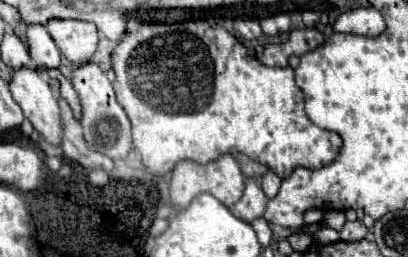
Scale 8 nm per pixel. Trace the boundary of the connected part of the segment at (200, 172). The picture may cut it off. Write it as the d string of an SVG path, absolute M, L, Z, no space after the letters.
M222 155L216 161L210 161L206 165L196 163L196 161L180 161L176 165L176 169L172 171L172 181L170 181L172 205L178 209L184 209L200 193L210 193L216 199L220 199L226 207L232 207L244 193L244 175L242 175L242 169L240 169L236 157Z

